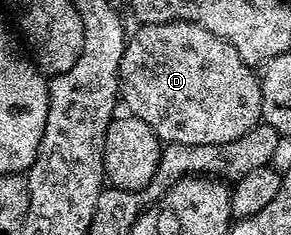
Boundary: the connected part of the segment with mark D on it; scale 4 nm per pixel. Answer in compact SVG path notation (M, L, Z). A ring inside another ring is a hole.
M152 22L142 24L137 27L139 30L129 35L126 43L126 50L122 53L120 68L118 69L118 93L120 95L121 105L128 111L132 117L138 117L152 128L162 144L175 142L176 144L224 144L244 136L252 127L262 122L262 101L260 100L260 86L258 84L259 75L244 60L240 60L240 54L232 44L228 44L220 36L208 32L208 28L200 28L191 22Z

